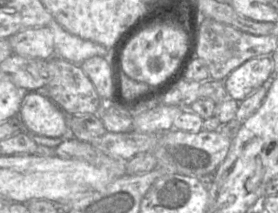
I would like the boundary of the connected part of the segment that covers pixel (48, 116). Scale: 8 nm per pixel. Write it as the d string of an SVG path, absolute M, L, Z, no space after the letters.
M45 90L25 93L18 117L25 131L58 138L67 129L63 111L46 95Z

